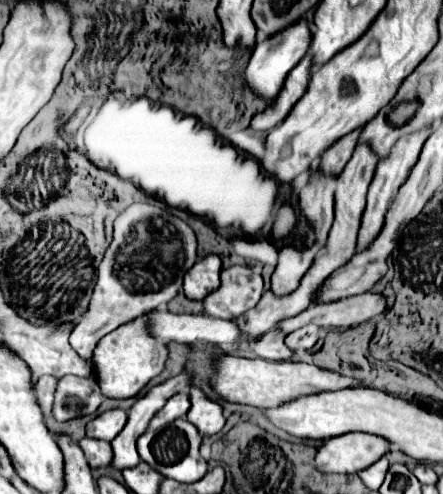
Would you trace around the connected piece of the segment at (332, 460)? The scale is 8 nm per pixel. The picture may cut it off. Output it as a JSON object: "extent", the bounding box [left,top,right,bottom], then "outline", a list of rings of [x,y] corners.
{"extent":[316,433,390,473],"outline":[[[346,433],[324,441],[316,453],[316,467],[324,473],[358,473],[382,455],[388,453],[390,443],[372,433]]]}

